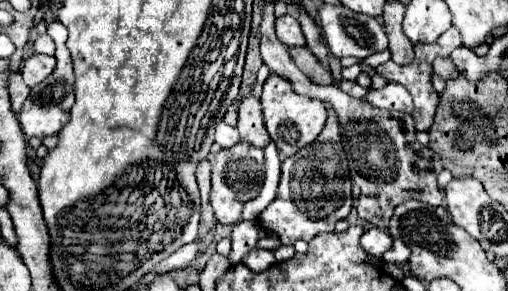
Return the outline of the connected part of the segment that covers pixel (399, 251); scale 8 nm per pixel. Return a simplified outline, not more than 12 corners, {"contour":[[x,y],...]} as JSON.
{"contour":[[395,240],[393,248],[385,252],[385,262],[405,264],[411,250],[403,240]]}

